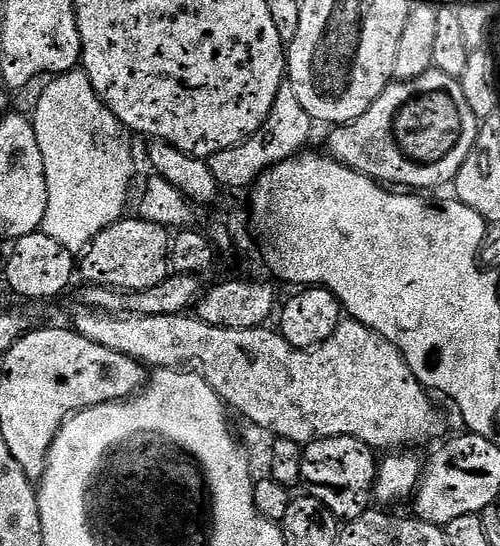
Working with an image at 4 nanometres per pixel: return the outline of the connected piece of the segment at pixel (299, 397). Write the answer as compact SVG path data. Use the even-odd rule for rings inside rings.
M84 311L71 321L72 327L83 338L91 338L91 342L99 342L99 346L107 346L107 350L130 356L153 370L196 372L217 391L230 409L233 407L235 411L242 412L251 423L258 424L265 432L274 432L272 435L282 440L304 446L314 444L316 440L350 436L374 450L409 450L412 444L425 444L435 439L445 424L444 418L433 405L434 397L424 384L417 381L401 351L387 338L352 318L342 319L330 340L306 351L293 348L280 331L273 329L272 332L269 326L227 330L219 326L207 326L207 322L189 314L135 316Z

